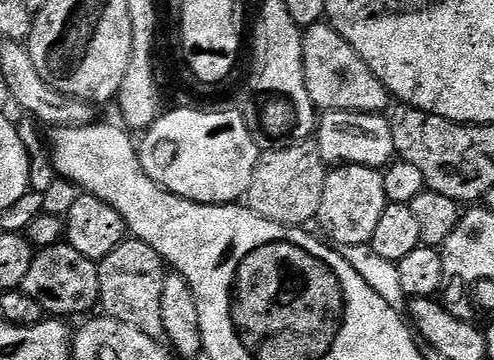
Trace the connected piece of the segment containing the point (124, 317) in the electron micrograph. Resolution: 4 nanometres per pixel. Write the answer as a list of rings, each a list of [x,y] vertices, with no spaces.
[[[133,238],[123,239],[116,250],[112,250],[112,254],[106,255],[98,264],[99,303],[103,313],[116,321],[135,326],[149,337],[163,339],[160,305],[166,276],[165,261],[152,246]]]

